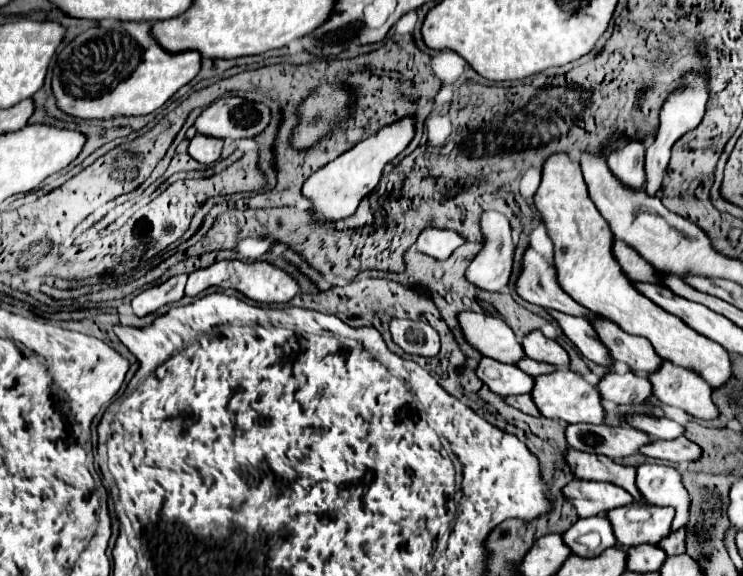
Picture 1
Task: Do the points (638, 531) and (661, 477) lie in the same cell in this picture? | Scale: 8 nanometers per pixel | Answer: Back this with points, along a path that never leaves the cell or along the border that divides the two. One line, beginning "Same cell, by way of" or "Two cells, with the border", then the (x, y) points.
Two cells, with the border (648, 505), (672, 507), (672, 509), (676, 510), (675, 519), (672, 523), (672, 531)

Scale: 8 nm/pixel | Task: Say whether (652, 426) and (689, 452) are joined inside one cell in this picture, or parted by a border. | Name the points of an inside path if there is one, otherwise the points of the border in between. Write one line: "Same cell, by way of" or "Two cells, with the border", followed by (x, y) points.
Two cells, with the border (654, 440), (675, 440), (675, 438), (680, 438), (681, 436), (685, 435)

